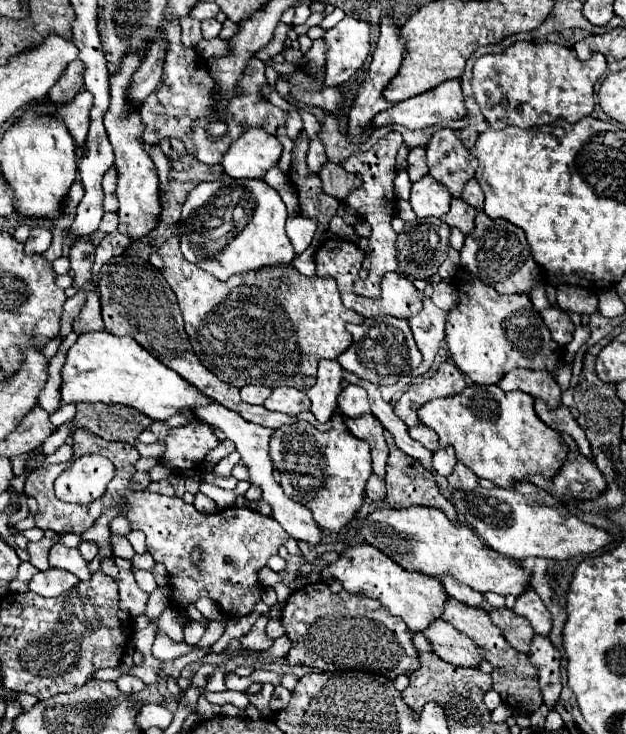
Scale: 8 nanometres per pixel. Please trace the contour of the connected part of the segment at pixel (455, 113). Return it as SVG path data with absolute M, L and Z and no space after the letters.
M457 79L453 81L445 81L439 87L421 93L417 97L405 99L405 103L395 103L391 109L381 111L379 115L375 115L373 127L383 127L383 125L403 125L407 129L427 129L433 125L439 125L447 119L461 119L465 115L465 105L463 105L463 93L461 93L461 85Z

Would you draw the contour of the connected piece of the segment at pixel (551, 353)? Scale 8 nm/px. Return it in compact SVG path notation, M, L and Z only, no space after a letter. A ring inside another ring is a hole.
M455 277L455 289L459 303L447 317L447 349L455 365L479 385L497 383L509 369L545 369L553 371L561 361L559 345L551 339L543 317L535 311L529 295L515 293L503 295L497 289L485 285L477 277Z

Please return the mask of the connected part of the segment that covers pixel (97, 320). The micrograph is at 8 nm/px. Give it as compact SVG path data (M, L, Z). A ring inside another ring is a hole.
M89 291L81 317L73 323L73 329L81 335L89 329L101 329L101 327L103 327L103 319L101 319L101 309L99 309L99 297L93 291Z

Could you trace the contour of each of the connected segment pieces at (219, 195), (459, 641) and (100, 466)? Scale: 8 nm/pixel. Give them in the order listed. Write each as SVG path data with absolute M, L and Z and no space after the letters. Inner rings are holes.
M223 177L213 183L199 183L187 197L179 221L181 251L187 261L197 263L207 273L227 281L235 273L261 269L269 265L289 265L295 257L293 245L285 233L287 209L281 195L263 179L233 179Z
M443 619L431 621L431 625L427 625L427 629L421 633L427 637L433 653L437 653L447 663L475 667L483 659L477 645Z
M83 455L57 477L55 495L69 503L91 503L105 495L113 477L115 467L109 459L103 455Z

